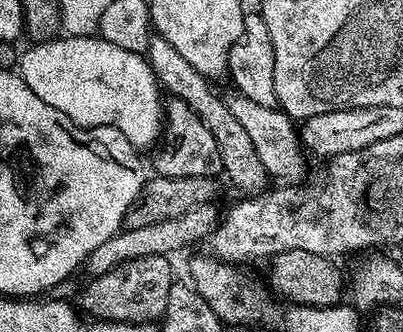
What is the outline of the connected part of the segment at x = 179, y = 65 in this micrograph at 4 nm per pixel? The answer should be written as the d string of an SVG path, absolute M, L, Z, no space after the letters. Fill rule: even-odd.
M159 37L148 40L146 58L153 73L156 74L161 88L171 98L186 101L186 105L190 105L190 109L194 109L194 113L198 113L198 117L202 117L202 125L206 125L206 129L210 129L210 133L214 133L214 141L218 141L218 153L223 174L225 176L228 174L229 181L241 191L239 194L244 197L255 197L268 191L270 187L269 173L262 165L262 161L258 161L258 153L254 153L254 145L251 144L246 129L242 129L242 125L235 119L234 113L230 113L227 102L216 96L209 80L202 73L198 73L194 66L190 65L174 49L173 45L170 45L169 41Z

